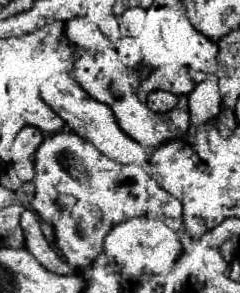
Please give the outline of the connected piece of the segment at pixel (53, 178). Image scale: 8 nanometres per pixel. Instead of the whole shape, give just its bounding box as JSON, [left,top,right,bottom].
[31,132,183,270]

